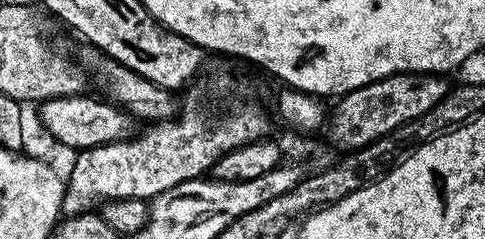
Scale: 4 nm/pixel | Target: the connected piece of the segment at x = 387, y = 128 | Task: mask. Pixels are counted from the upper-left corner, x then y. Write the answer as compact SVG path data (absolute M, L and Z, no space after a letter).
M400 72L382 80L372 80L367 86L356 88L354 92L346 92L336 101L337 104L327 116L327 133L329 140L337 148L343 150L358 150L365 148L376 140L394 135L404 124L412 125L420 116L430 112L449 93L451 84L446 77L432 72Z

